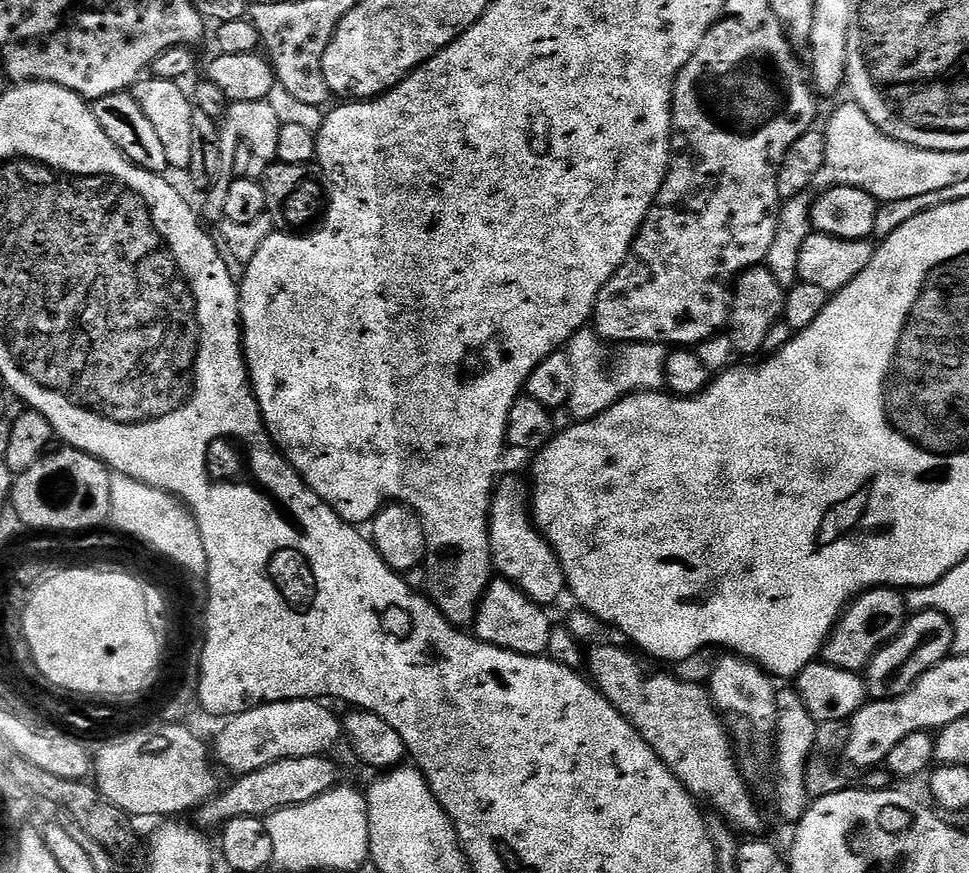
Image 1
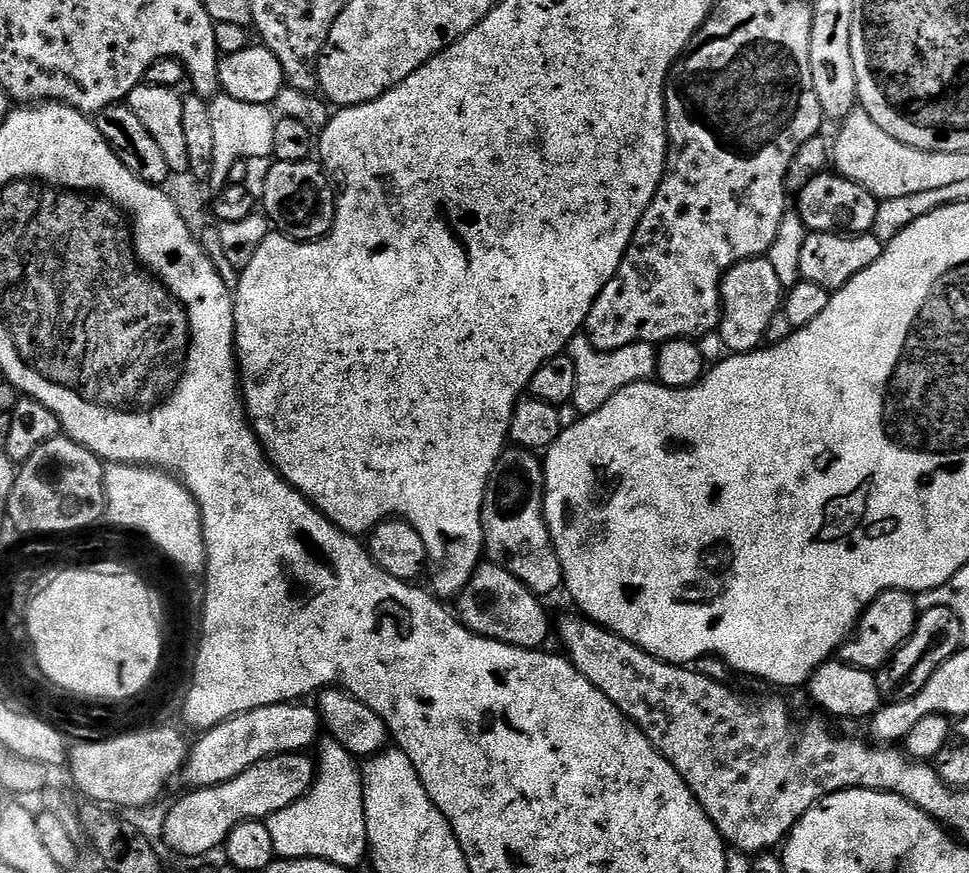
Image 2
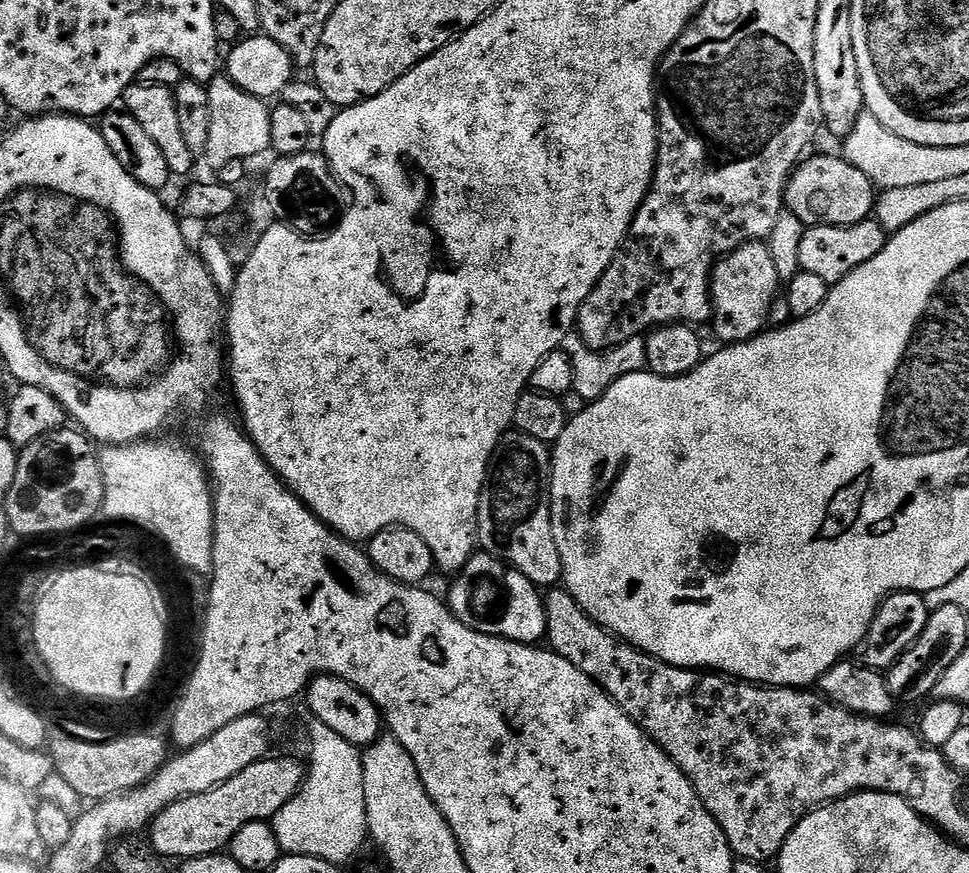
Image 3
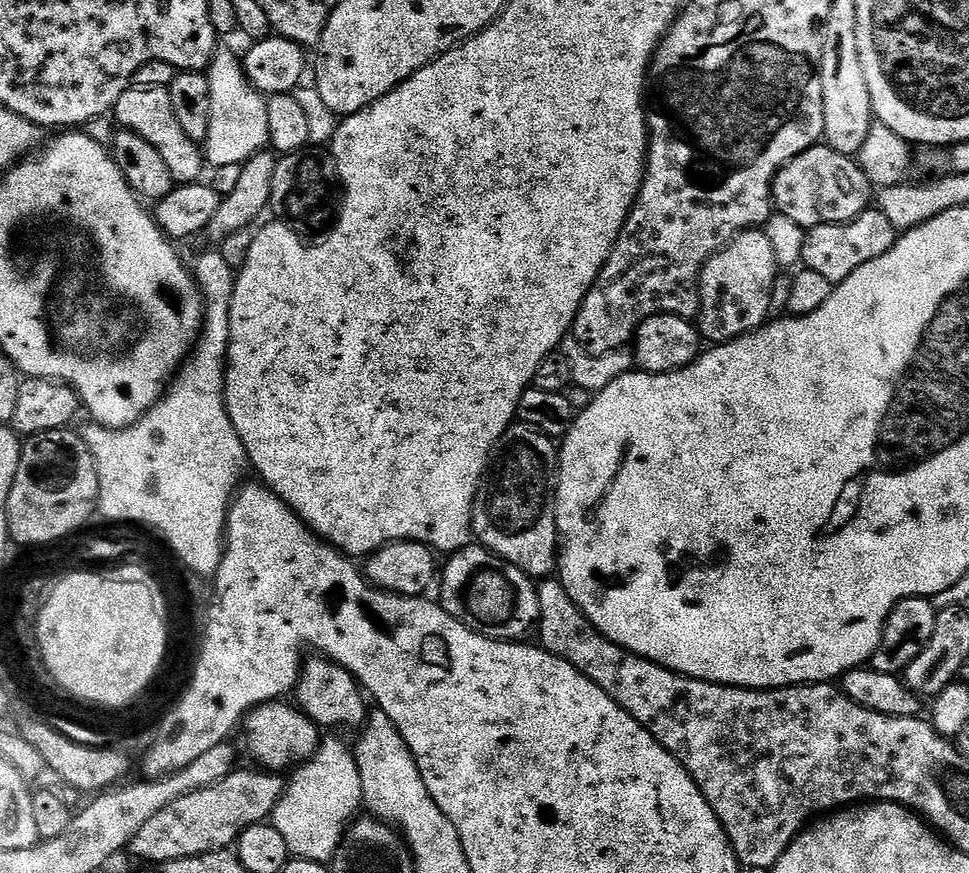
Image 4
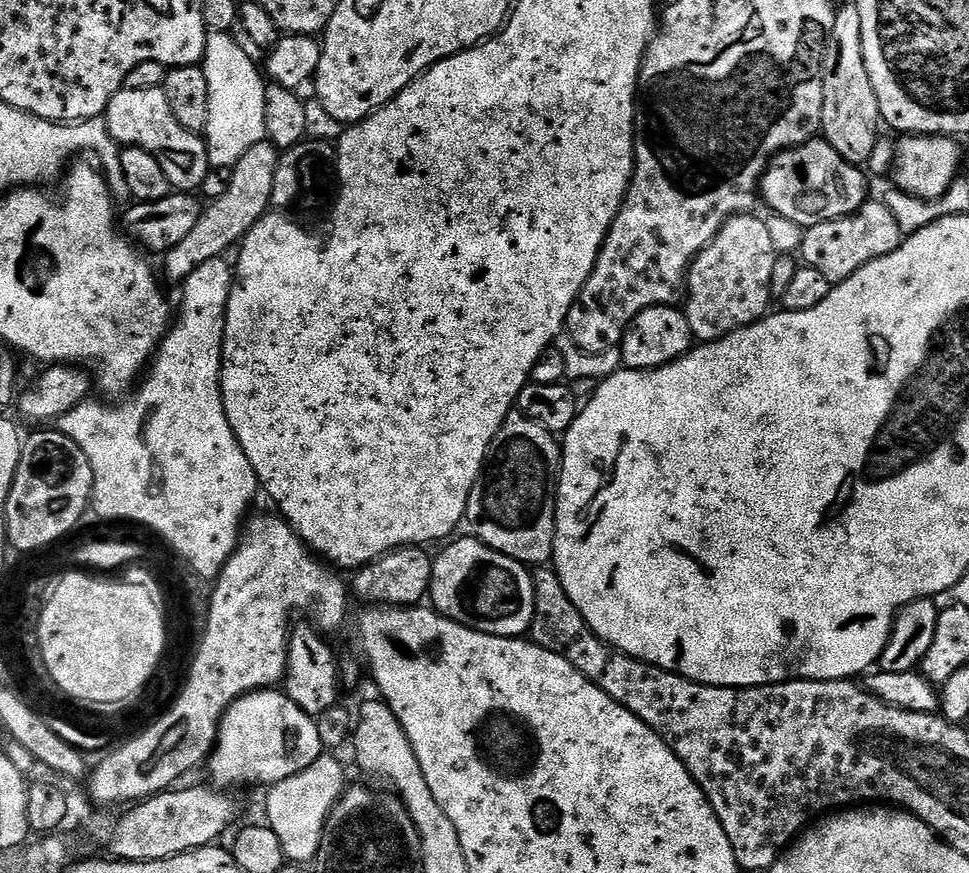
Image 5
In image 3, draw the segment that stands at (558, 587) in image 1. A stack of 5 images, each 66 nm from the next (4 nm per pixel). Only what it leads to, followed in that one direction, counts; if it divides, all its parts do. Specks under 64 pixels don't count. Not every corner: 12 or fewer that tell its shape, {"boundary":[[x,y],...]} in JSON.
{"boundary":[[501,440],[478,506],[479,547],[537,588],[563,581],[552,454]]}

